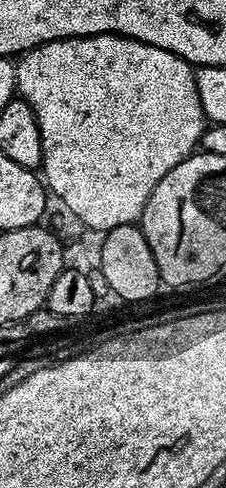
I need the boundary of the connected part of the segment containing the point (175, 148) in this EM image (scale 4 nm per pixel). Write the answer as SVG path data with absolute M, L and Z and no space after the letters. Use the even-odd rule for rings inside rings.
M92 34L86 38L64 38L58 42L48 42L36 46L34 50L27 50L20 55L17 67L17 92L20 97L35 112L35 120L39 124L39 136L43 140L43 156L40 169L43 171L43 181L48 193L53 194L78 218L82 227L108 232L120 226L131 226L141 221L141 214L145 210L151 192L179 164L198 149L201 135L207 129L207 119L203 112L203 104L199 104L197 91L197 75L194 67L179 56L167 52L163 48L155 48L146 42L134 38L124 38L122 34Z

